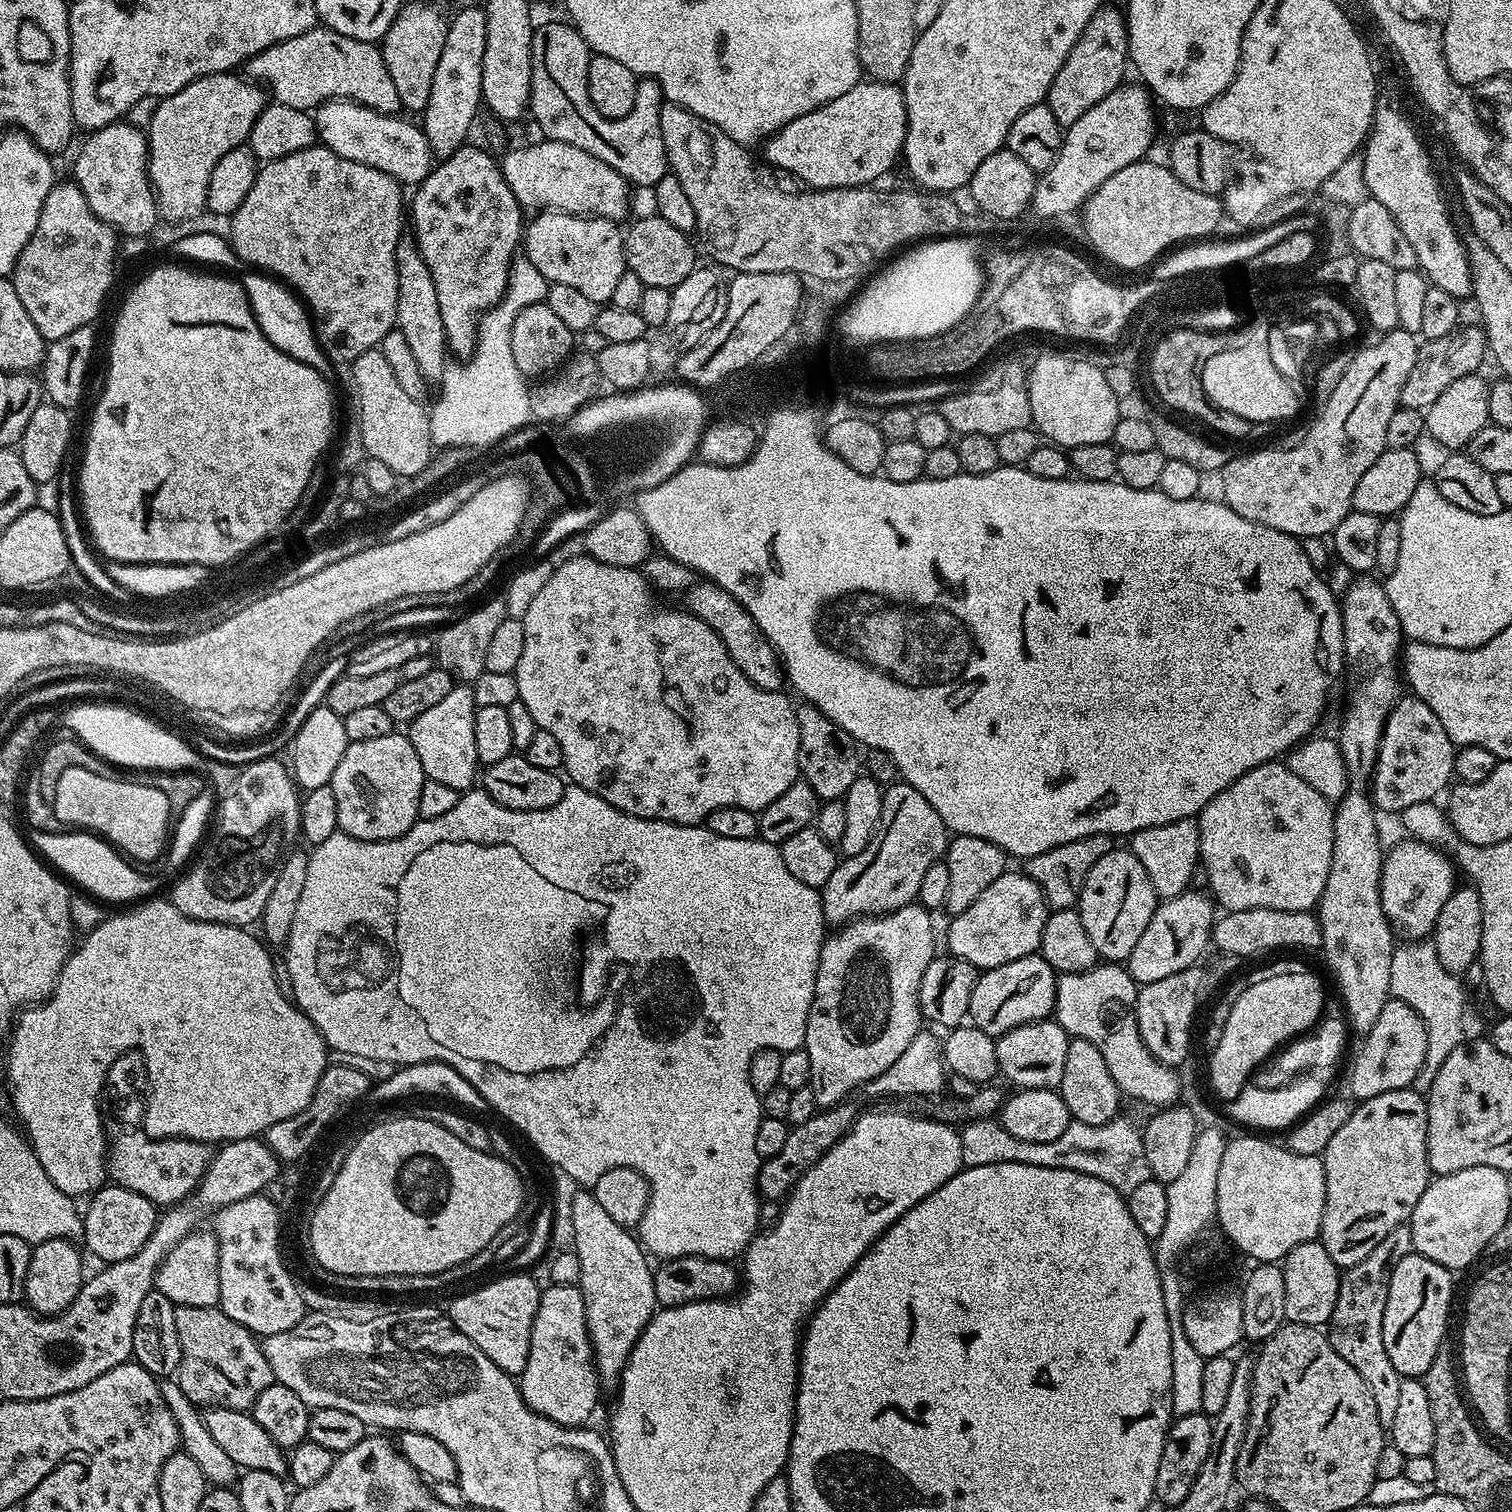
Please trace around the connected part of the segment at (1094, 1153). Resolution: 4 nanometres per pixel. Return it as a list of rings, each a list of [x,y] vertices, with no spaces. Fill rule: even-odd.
[[[996,1118],[970,1120],[959,1129],[962,1165],[973,1168],[1018,1162],[1026,1166],[1074,1170],[1078,1174],[1090,1174],[1090,1178],[1106,1182],[1106,1186],[1114,1186],[1114,1190],[1126,1194],[1135,1190],[1141,1182],[1152,1179],[1152,1171],[1150,1162],[1146,1162],[1141,1129],[1124,1119],[1117,1118],[1102,1126],[1090,1126],[1086,1122],[1072,1120],[1066,1130],[1062,1130],[1062,1135],[1054,1138],[1054,1142],[1022,1142],[1022,1138],[1014,1138],[1014,1134],[1003,1128]]]

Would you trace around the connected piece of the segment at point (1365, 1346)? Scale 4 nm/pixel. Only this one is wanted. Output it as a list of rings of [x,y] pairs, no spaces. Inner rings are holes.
[[[1411,1223],[1399,1224],[1352,1268],[1343,1269],[1338,1290],[1338,1302],[1334,1302],[1334,1314],[1326,1325],[1326,1335],[1330,1346],[1362,1374],[1366,1386],[1370,1386],[1370,1394],[1374,1394],[1374,1406],[1378,1406],[1378,1418],[1386,1426],[1394,1422],[1394,1413],[1398,1407],[1402,1378],[1398,1370],[1394,1370],[1394,1362],[1390,1362],[1390,1354],[1386,1354],[1386,1342],[1382,1342],[1382,1314],[1386,1314],[1386,1298],[1388,1283],[1392,1277],[1394,1266],[1403,1256],[1413,1251]]]

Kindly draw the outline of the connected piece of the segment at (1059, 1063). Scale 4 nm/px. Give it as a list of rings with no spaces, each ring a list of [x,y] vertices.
[[[1055,1019],[1035,1020],[1018,1026],[1006,1034],[995,1037],[998,1054],[999,1075],[1005,1076],[1010,1083],[1021,1088],[1059,1089],[1062,1082],[1062,1070],[1066,1066],[1066,1050],[1070,1037]]]

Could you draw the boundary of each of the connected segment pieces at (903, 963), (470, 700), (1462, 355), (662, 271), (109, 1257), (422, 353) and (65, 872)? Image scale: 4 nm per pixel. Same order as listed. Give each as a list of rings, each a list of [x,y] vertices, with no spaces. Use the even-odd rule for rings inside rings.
[[[919,903],[907,904],[904,908],[899,908],[886,916],[862,916],[854,920],[849,920],[847,924],[837,927],[836,932],[825,939],[820,948],[820,961],[816,971],[816,981],[814,982],[814,998],[808,1006],[808,1021],[806,1022],[806,1038],[802,1041],[805,1052],[810,1054],[810,1074],[812,1075],[811,1088],[814,1090],[817,1109],[823,1110],[833,1108],[836,1104],[847,1101],[852,1091],[863,1089],[870,1078],[878,1078],[882,1070],[889,1068],[897,1058],[914,1042],[914,1038],[922,1030],[922,1017],[920,1014],[920,1003],[918,1002],[918,990],[922,986],[922,974],[926,974],[926,966],[930,966],[932,957],[937,955],[936,932],[932,929],[933,913],[927,908],[920,907]]]
[[[453,686],[450,694],[442,698],[430,710],[418,714],[411,724],[407,725],[406,735],[422,762],[422,770],[427,779],[442,782],[445,786],[454,786],[454,790],[463,793],[471,789],[478,780],[478,750],[474,750],[474,718],[476,703],[471,687]]]
[[[1461,326],[1446,334],[1446,338],[1424,340],[1416,349],[1414,366],[1400,391],[1400,407],[1428,409],[1438,399],[1438,394],[1450,386],[1450,382],[1479,373],[1488,351],[1487,338],[1480,326]]]
[[[649,214],[633,222],[624,232],[624,262],[627,271],[638,274],[645,288],[662,286],[674,289],[682,278],[697,267],[696,252],[692,249],[689,233],[677,230],[666,218]]]
[[[105,1186],[99,1192],[93,1192],[87,1204],[88,1209],[85,1207],[82,1212],[84,1222],[82,1244],[104,1264],[122,1262],[126,1258],[136,1256],[138,1250],[146,1246],[158,1219],[157,1205],[142,1198],[142,1194],[134,1194],[134,1190],[125,1188]]]
[[[401,235],[396,247],[396,269],[398,270],[398,306],[395,327],[400,329],[402,338],[406,338],[406,343],[410,345],[410,350],[414,353],[414,362],[424,375],[425,381],[443,381],[444,373],[450,364],[450,353],[446,330],[442,326],[442,310],[438,310],[438,294],[434,290],[434,278],[430,278],[430,270],[411,235]]]
[[[31,829],[28,834],[31,847],[63,877],[76,882],[87,895],[96,897],[103,903],[126,902],[132,904],[150,895],[157,886],[157,880],[140,872],[113,845],[103,837],[84,830],[61,830],[48,833]]]

